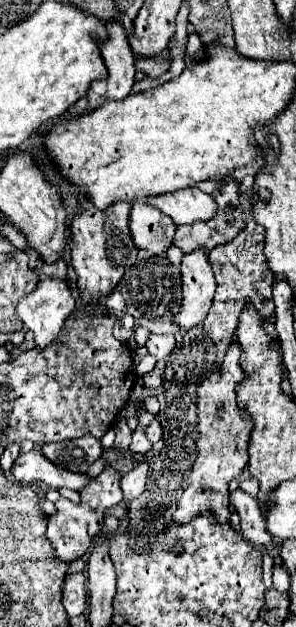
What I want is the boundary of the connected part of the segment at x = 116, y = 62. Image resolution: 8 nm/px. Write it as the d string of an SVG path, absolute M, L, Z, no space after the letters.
M106 22L106 28L110 32L108 42L100 44L100 52L104 58L104 64L110 72L106 82L94 82L88 90L88 112L96 110L108 100L120 100L130 94L130 88L134 84L134 56L126 40L126 32L122 30L120 24Z

